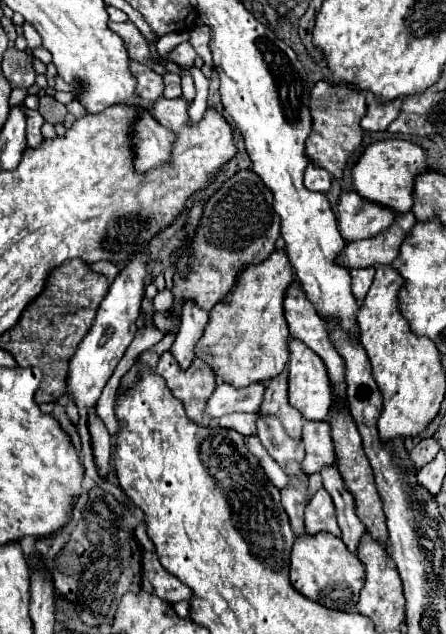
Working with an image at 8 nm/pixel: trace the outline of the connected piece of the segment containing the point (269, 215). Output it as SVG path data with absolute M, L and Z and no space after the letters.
M238 171L230 181L220 187L218 193L214 193L206 201L198 231L172 257L172 263L178 263L182 255L188 255L190 265L186 277L174 271L174 303L170 309L174 329L170 331L170 335L176 335L180 327L180 313L184 301L192 301L200 309L210 311L222 297L226 297L226 293L230 293L242 267L262 263L274 251L274 243L278 237L280 217L272 209L270 189L266 189L266 185L254 171Z

